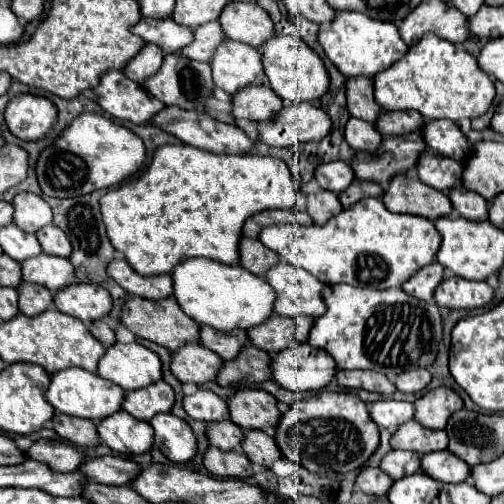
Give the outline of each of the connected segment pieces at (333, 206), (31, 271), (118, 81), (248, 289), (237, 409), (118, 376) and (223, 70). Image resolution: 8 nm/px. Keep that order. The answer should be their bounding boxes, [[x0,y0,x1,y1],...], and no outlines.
[[305,190,343,224],[21,254,75,294],[95,70,165,124],[173,258,277,332],[229,390,281,430],[97,342,163,392],[211,40,265,94]]

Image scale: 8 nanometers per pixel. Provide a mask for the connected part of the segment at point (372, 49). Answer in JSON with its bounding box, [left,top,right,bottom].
[317,12,409,78]

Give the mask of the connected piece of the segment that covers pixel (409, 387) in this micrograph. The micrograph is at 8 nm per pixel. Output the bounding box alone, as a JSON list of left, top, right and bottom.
[395,368,431,394]

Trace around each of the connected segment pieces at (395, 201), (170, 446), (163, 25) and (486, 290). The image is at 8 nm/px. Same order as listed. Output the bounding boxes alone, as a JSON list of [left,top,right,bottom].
[[381,172,453,222],[149,414,197,462],[131,18,193,52],[435,276,493,310]]

